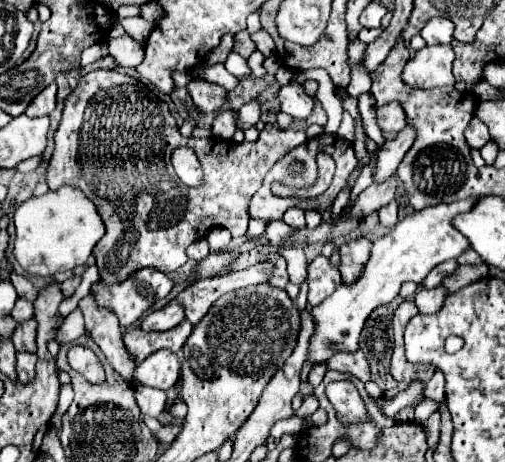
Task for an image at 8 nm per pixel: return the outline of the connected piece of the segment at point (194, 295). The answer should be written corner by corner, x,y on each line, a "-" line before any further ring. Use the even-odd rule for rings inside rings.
258,263
258,265
252,265
238,273
226,273
226,275
202,279
202,281
186,287
184,291
180,291
174,299
182,303
186,319
192,325
196,325
208,313
208,309
220,299
222,293
230,293
230,291
236,291
236,289
242,289
248,285
262,283
268,277
270,277
270,265

